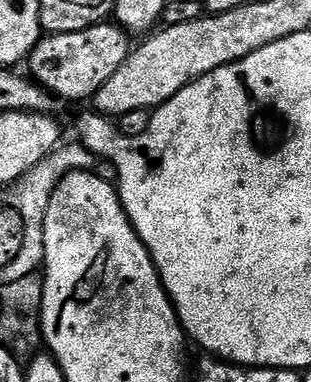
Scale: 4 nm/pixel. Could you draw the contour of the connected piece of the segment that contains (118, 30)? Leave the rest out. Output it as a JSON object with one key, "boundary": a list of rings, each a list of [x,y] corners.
{"boundary":[[[118,24],[107,25],[90,26],[72,34],[47,34],[40,37],[29,55],[30,73],[34,81],[59,100],[68,98],[71,102],[79,102],[82,98],[94,99],[105,80],[109,80],[109,76],[113,76],[113,72],[125,64],[133,49],[133,42],[127,39],[130,38],[128,31]]]}

